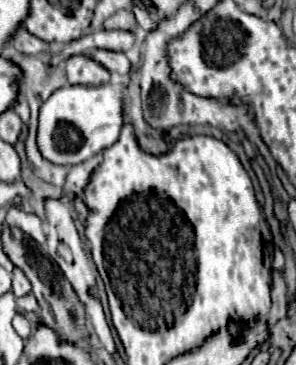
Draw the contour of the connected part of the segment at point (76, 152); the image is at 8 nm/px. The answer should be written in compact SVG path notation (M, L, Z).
M124 84L64 86L42 106L38 124L38 146L46 160L60 166L80 164L94 154L110 148L124 126Z

